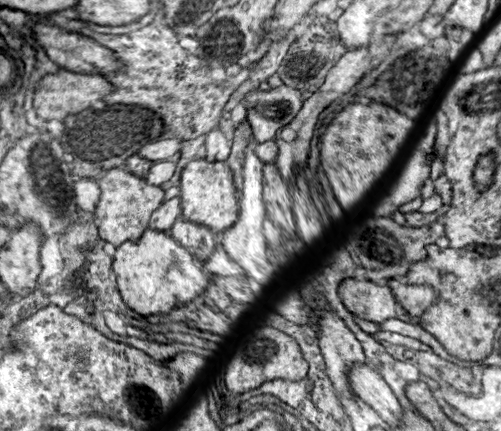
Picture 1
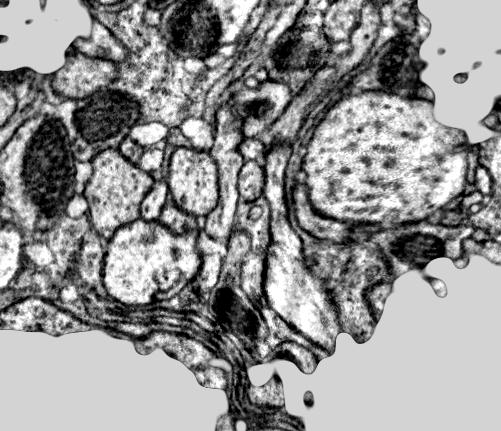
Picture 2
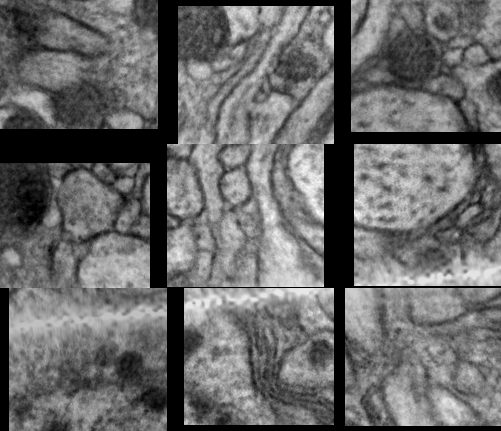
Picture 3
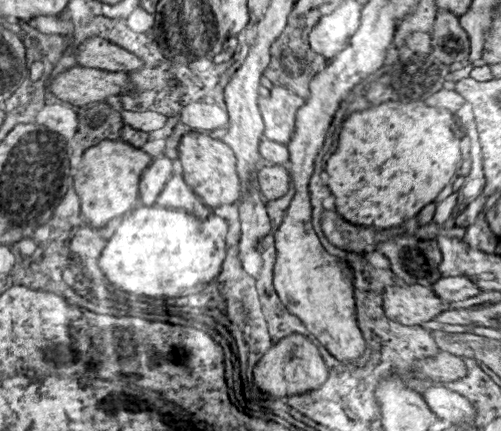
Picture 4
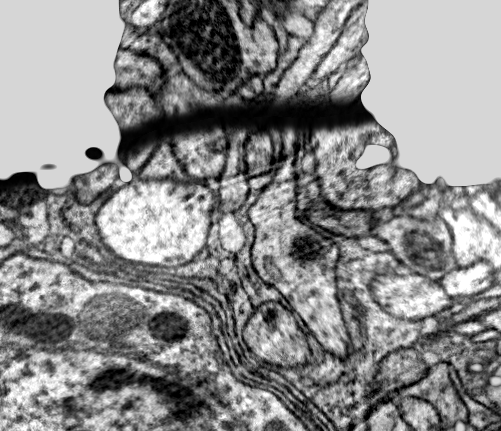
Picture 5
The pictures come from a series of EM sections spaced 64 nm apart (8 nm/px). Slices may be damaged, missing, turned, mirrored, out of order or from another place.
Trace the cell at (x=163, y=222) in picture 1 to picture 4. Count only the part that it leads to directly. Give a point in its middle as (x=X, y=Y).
(x=161, y=170)

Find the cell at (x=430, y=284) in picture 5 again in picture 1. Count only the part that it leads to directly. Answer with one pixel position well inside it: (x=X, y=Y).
(x=367, y=301)

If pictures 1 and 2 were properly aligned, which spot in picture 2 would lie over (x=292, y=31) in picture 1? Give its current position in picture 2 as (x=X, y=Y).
(x=280, y=19)

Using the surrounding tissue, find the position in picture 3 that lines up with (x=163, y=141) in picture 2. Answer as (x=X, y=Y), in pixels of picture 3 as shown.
(x=132, y=168)

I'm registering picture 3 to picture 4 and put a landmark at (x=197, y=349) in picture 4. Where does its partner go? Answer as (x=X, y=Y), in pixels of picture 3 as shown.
(x=222, y=330)

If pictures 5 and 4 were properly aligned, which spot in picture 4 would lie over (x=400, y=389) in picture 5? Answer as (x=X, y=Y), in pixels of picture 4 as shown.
(x=431, y=385)

